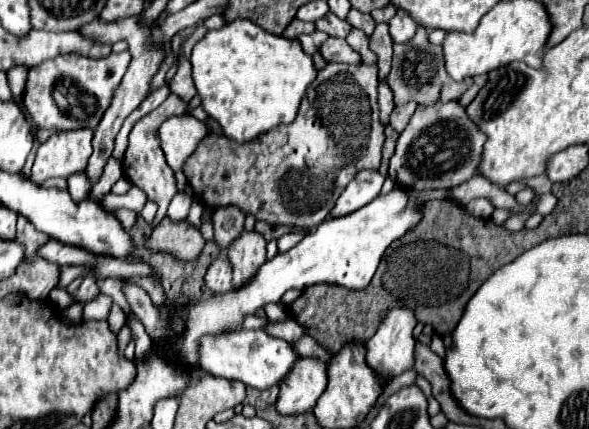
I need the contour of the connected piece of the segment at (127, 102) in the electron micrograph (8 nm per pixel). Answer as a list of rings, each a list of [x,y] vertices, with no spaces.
[[[137,17],[121,19],[121,21],[115,21],[113,25],[111,25],[111,23],[101,23],[99,19],[95,19],[95,21],[91,21],[91,23],[87,23],[87,25],[83,25],[83,27],[79,29],[79,33],[81,33],[85,39],[89,39],[91,43],[99,43],[99,45],[113,45],[115,41],[121,41],[121,39],[123,39],[123,41],[127,41],[129,51],[131,51],[131,55],[133,55],[131,65],[129,65],[129,69],[127,69],[123,81],[121,81],[119,87],[115,90],[113,101],[111,101],[107,113],[103,115],[101,123],[97,125],[97,131],[95,131],[95,137],[93,137],[93,157],[89,159],[89,165],[87,165],[87,169],[85,169],[85,175],[87,175],[87,179],[89,179],[91,185],[95,185],[97,179],[101,177],[103,167],[105,167],[105,163],[109,161],[109,157],[111,157],[111,153],[113,153],[115,135],[119,133],[119,129],[121,129],[125,117],[147,97],[147,93],[149,93],[149,83],[151,83],[151,79],[155,77],[155,73],[159,71],[159,67],[161,67],[161,63],[163,63],[163,49],[149,45],[147,33],[151,31],[151,27],[141,27],[141,29],[139,29],[139,25],[137,25],[135,19],[137,19]]]

